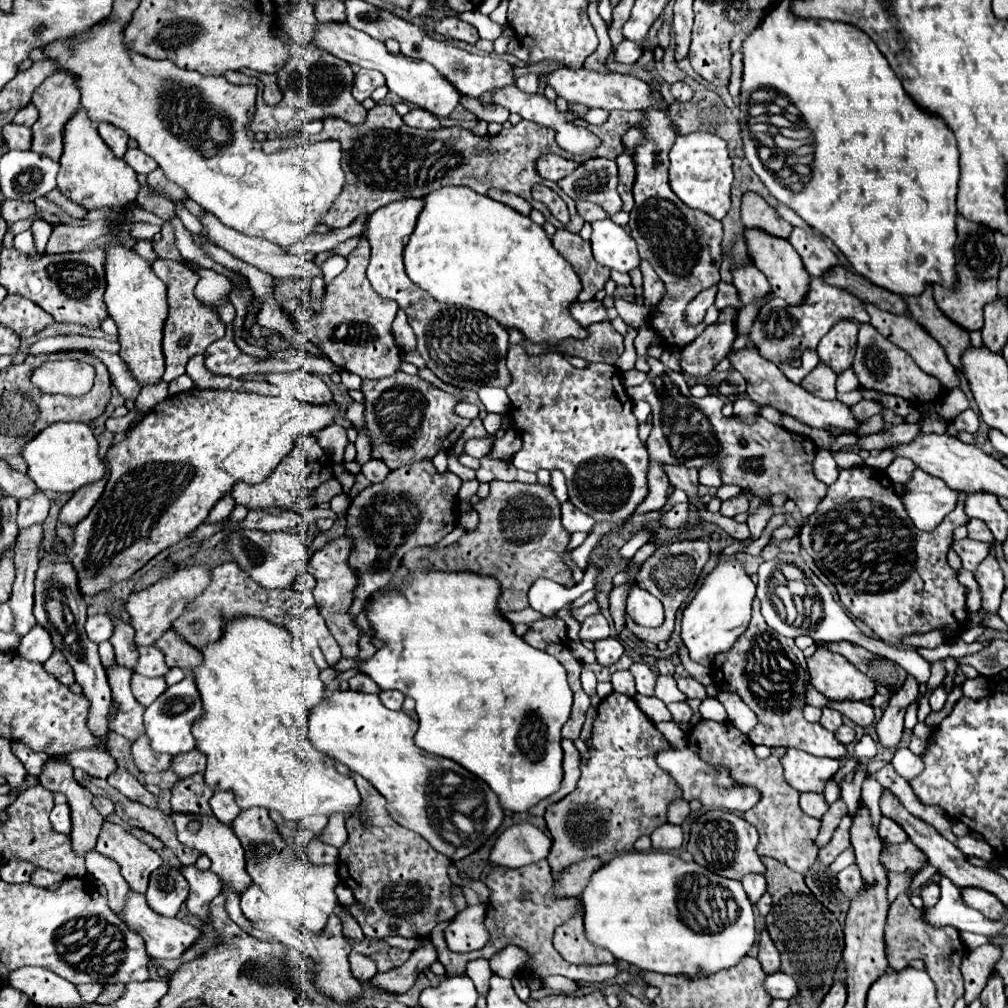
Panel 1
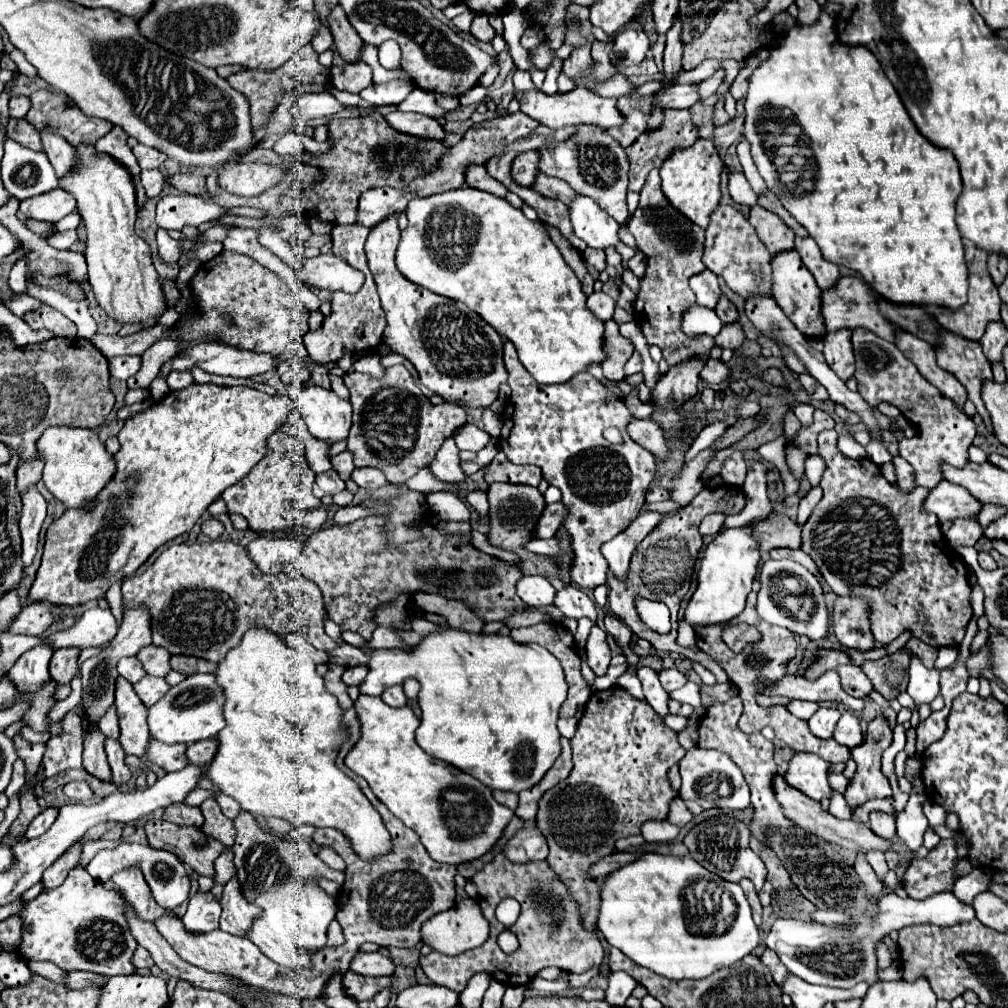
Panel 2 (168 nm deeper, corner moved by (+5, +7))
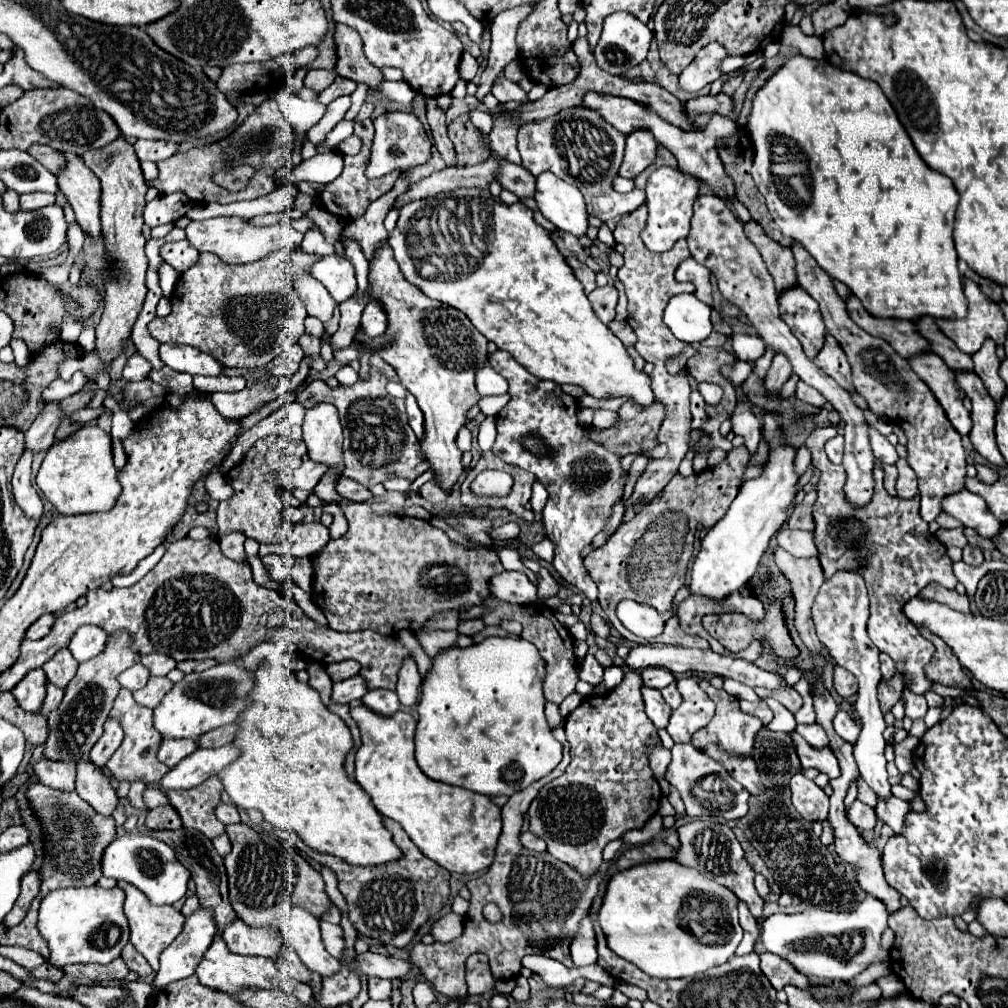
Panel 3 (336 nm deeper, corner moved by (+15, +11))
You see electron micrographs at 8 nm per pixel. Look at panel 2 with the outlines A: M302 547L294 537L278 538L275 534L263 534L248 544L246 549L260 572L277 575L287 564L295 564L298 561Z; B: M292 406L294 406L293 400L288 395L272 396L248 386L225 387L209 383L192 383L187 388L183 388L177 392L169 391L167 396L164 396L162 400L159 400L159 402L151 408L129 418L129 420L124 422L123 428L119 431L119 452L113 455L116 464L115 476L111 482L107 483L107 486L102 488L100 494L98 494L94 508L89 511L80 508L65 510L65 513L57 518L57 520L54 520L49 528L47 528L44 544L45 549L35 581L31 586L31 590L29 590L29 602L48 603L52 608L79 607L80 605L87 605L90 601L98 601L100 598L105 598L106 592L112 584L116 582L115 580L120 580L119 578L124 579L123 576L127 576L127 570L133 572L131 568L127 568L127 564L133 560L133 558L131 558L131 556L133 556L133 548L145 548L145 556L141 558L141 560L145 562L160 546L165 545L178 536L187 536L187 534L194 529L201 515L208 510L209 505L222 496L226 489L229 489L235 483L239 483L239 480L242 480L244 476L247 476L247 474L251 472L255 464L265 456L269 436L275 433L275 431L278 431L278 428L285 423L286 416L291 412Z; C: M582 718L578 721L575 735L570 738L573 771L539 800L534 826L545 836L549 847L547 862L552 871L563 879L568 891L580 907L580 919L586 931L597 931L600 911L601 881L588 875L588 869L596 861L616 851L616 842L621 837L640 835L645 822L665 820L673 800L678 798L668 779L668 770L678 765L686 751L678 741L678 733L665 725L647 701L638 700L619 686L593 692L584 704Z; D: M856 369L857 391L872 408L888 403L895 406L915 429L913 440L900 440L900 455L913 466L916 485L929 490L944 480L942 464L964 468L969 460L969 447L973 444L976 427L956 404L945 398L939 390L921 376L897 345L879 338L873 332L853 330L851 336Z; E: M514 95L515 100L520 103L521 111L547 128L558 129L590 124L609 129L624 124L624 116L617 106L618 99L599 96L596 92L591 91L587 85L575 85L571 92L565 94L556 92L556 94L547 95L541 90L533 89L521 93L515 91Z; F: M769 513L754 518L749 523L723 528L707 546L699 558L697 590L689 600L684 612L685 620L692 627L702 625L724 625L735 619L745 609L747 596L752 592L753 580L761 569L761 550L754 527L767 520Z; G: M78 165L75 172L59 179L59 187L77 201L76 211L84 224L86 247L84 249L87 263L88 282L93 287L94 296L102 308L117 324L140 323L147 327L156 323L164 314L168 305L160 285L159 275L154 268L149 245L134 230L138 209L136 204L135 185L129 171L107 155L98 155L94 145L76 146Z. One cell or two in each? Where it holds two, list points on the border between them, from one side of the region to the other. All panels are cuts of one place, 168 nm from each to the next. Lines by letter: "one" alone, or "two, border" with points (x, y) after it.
A: one
B: one
C: one
D: one
E: one
F: one
G: one

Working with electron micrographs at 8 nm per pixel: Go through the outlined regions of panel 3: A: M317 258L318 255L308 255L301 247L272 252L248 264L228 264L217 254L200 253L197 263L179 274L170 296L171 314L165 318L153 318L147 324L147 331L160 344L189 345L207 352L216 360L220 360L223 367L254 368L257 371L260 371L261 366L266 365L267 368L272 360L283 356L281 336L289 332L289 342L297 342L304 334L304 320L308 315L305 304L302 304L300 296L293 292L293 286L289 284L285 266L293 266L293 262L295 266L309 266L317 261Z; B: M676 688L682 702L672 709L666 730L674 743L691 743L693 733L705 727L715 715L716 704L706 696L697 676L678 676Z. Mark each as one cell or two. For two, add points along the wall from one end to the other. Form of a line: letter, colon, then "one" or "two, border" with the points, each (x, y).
A: one
B: one

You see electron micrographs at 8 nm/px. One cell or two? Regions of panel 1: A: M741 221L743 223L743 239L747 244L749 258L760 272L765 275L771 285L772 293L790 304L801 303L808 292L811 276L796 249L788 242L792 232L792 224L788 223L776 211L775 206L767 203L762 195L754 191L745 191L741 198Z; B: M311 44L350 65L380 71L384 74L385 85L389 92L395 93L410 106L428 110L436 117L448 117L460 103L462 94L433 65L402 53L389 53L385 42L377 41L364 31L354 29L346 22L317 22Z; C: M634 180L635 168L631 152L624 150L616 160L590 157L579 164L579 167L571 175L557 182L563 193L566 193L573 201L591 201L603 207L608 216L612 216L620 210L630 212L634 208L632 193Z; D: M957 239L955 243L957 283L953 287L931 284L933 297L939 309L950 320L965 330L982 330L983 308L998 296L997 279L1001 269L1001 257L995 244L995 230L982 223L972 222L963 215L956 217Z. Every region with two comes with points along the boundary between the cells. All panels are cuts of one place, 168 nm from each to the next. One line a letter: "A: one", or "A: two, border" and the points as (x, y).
A: two, border (744, 227), (756, 227), (777, 237), (787, 238)
B: one
C: two, border (616, 160), (618, 175), (616, 190), (622, 201), (621, 209)
D: one

